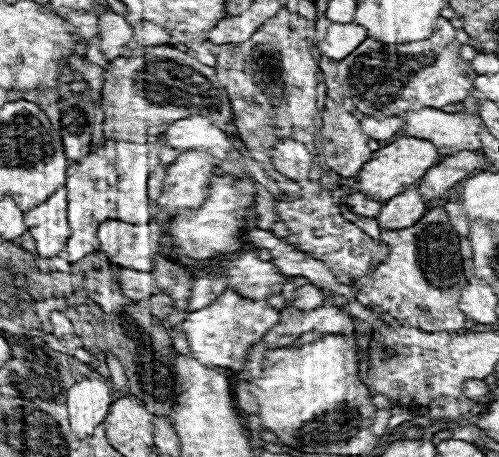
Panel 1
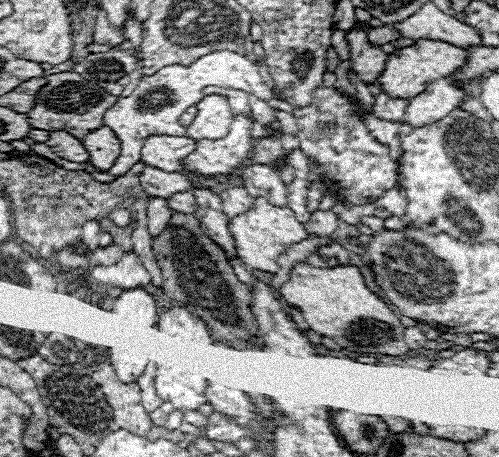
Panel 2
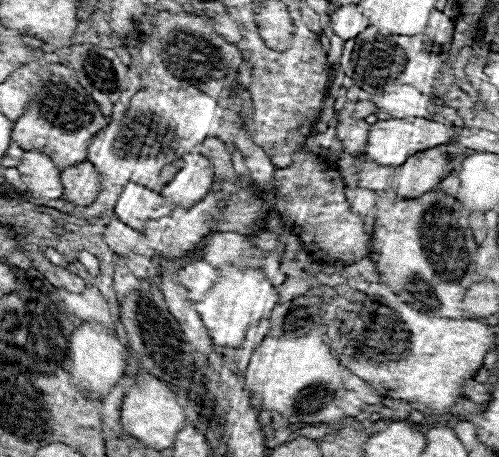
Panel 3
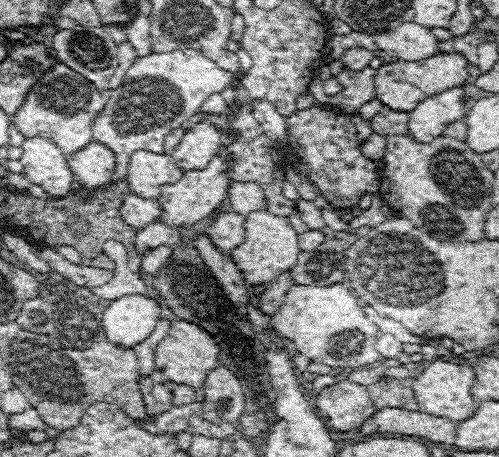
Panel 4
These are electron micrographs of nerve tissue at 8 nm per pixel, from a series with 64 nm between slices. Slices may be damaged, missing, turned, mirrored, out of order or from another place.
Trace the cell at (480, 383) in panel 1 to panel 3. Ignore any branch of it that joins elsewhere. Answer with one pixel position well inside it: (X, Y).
(475, 390)

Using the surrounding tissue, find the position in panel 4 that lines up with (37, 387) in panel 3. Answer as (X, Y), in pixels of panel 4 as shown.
(72, 358)

